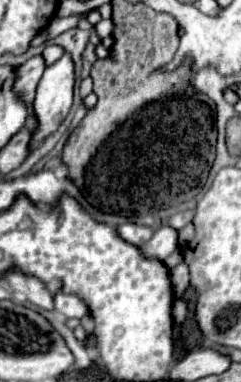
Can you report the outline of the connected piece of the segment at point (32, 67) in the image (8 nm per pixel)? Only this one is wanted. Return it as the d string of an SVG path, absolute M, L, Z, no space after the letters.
M36 55L18 67L18 89L22 89L22 93L26 93L26 101L34 99L36 85L40 81L44 69L46 69L46 63L44 63L42 55Z

